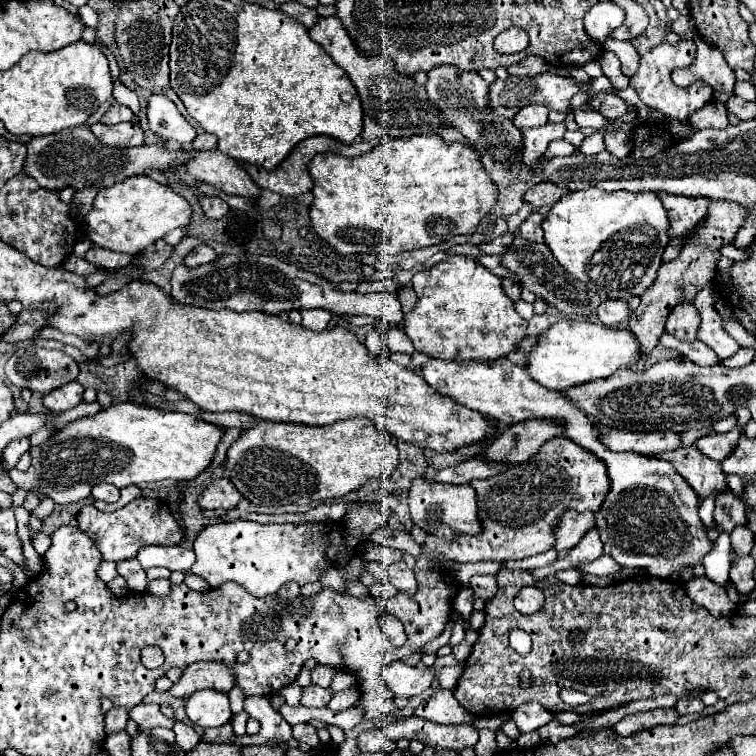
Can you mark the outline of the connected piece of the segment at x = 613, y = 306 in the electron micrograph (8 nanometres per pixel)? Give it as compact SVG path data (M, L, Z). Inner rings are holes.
M603 301L597 309L597 319L607 327L615 327L627 317L629 317L629 309L625 301Z

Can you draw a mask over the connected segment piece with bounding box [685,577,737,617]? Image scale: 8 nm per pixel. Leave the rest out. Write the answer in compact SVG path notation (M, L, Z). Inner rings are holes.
M707 577L689 579L685 583L685 591L693 601L697 601L697 605L703 605L715 617L737 611L737 605L729 599L727 591L721 585L709 581Z

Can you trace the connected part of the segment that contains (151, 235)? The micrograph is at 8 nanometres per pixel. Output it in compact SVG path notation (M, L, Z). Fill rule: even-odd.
M127 177L125 181L101 189L93 201L93 209L85 215L87 237L105 249L135 255L175 227L191 221L191 205L169 185L161 185L151 177Z

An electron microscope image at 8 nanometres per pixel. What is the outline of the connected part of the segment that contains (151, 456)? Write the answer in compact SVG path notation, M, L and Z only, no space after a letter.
M131 401L113 405L105 411L99 411L93 417L81 417L69 425L65 425L63 431L53 433L45 445L31 449L31 469L22 472L13 468L9 472L11 480L17 487L23 487L27 491L41 491L43 495L51 497L59 505L69 505L79 499L89 497L89 491L97 483L113 483L117 487L125 485L139 485L139 483L153 483L153 481L185 481L195 479L201 475L209 463L215 459L217 445L225 437L227 427L201 421L189 413L179 411L161 411L151 409L143 405L133 405Z

